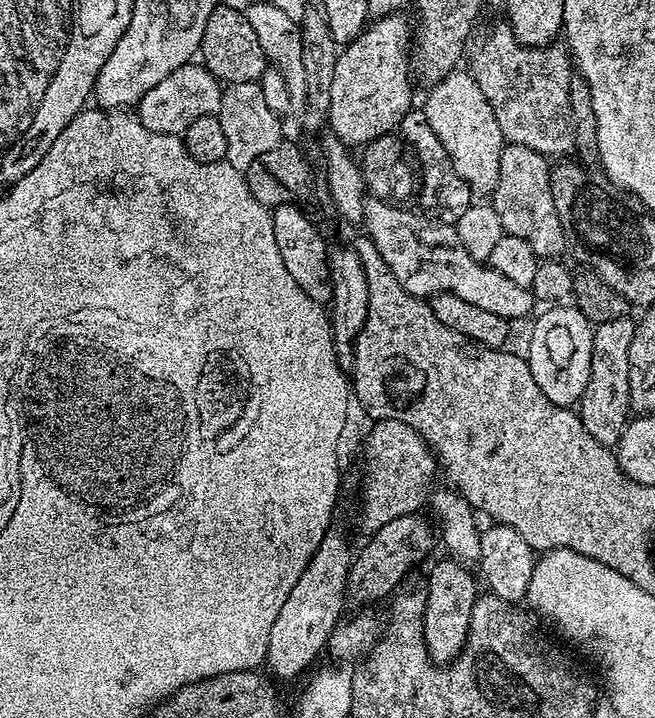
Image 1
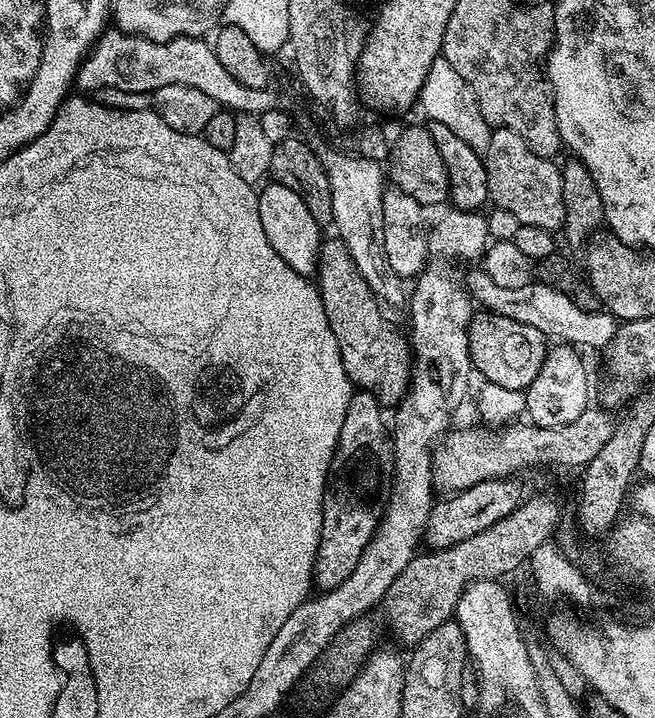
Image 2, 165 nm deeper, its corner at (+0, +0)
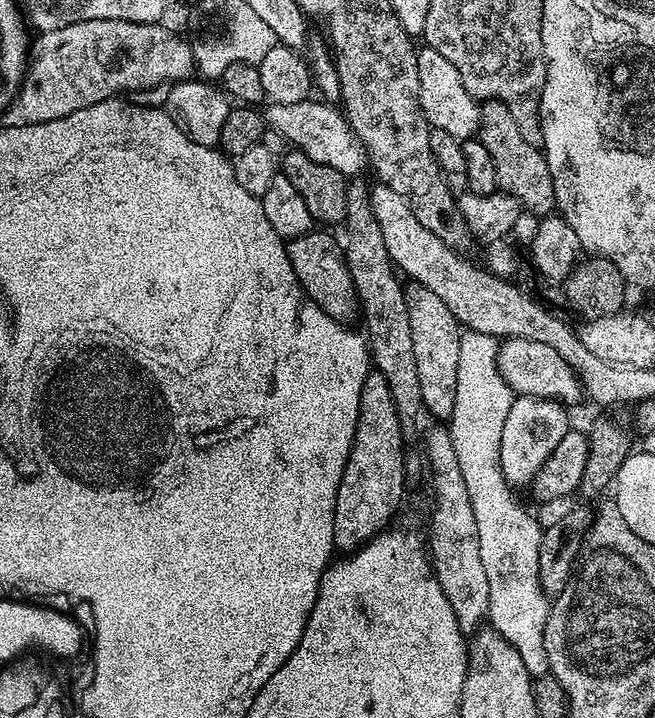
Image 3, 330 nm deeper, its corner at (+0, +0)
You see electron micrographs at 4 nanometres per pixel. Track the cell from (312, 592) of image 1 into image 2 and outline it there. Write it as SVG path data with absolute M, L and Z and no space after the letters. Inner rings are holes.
M363 390L353 391L350 406L346 406L346 419L342 422L342 434L338 434L328 487L324 489L322 534L312 571L315 587L320 592L342 586L342 582L354 574L354 566L358 566L380 525L386 485L392 475L390 432L380 411L380 401L371 392Z

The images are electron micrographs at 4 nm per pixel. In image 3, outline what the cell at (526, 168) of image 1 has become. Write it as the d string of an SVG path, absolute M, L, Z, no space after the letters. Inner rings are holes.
M485 100L480 104L478 138L482 146L490 150L490 158L494 158L494 166L498 166L500 188L509 192L520 204L521 209L537 214L548 214L556 208L554 178L550 178L550 166L543 151L530 146L530 142L522 138L522 130L518 130L518 122L514 122L514 114L510 114L510 110L506 110L502 102Z

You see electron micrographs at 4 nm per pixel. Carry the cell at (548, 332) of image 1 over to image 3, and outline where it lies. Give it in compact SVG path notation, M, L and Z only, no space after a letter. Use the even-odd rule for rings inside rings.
M516 396L506 416L506 426L502 426L502 446L500 465L510 486L531 485L542 466L554 454L558 442L570 431L569 409L559 400L539 400L533 396Z

